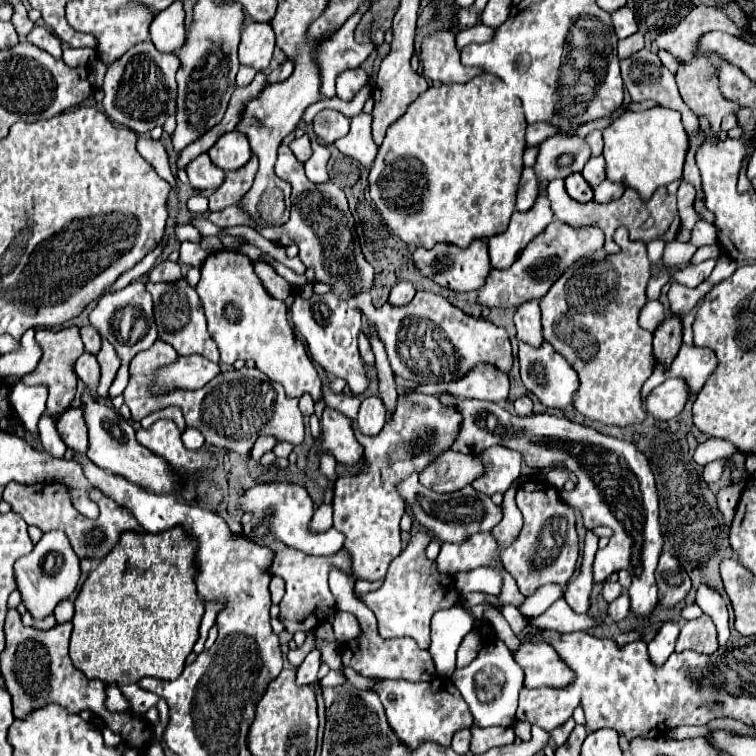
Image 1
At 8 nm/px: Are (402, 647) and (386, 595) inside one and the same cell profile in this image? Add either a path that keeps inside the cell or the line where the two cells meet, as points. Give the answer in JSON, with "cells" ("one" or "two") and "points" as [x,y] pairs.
{"cells":"two","points":[[356,594],[356,597],[375,614],[381,638],[388,640],[397,639],[398,637],[409,637],[416,642],[416,645],[421,650],[429,651]]}

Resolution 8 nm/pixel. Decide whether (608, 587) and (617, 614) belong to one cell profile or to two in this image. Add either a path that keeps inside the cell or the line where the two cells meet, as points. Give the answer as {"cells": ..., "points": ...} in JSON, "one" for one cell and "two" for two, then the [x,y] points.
{"cells":"two","points":[[608,603],[616,601],[616,599],[619,598],[619,596],[622,596],[626,592]]}

